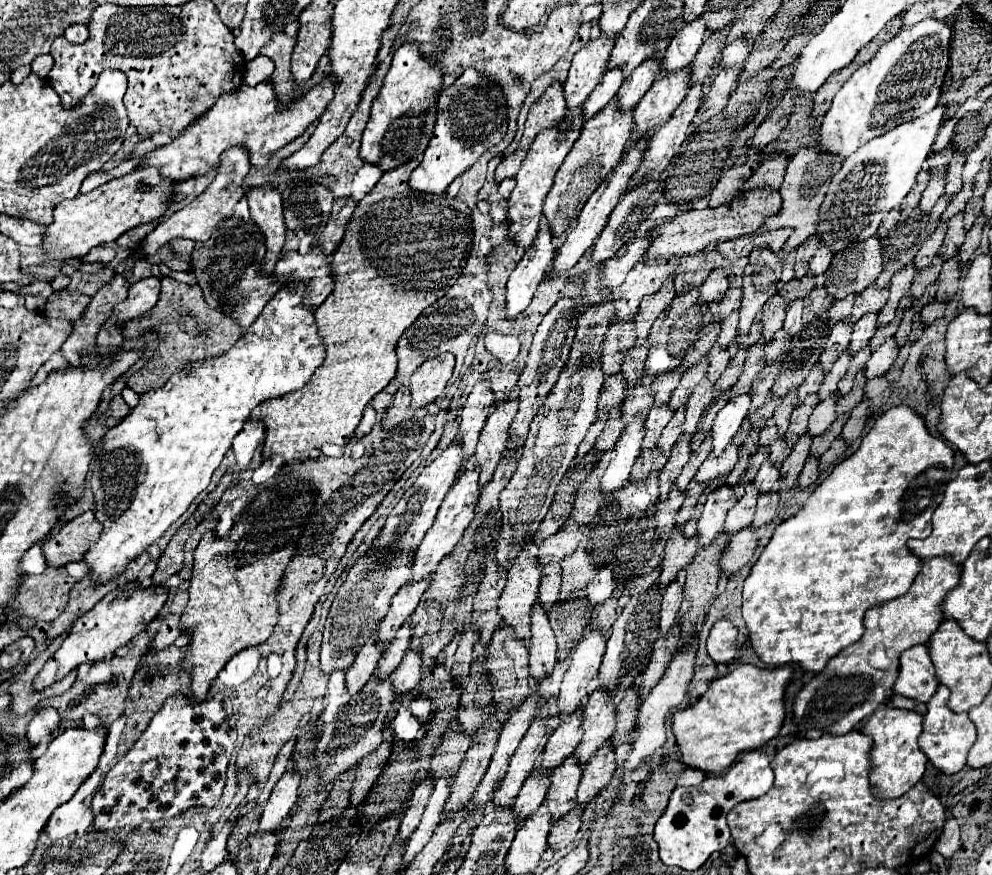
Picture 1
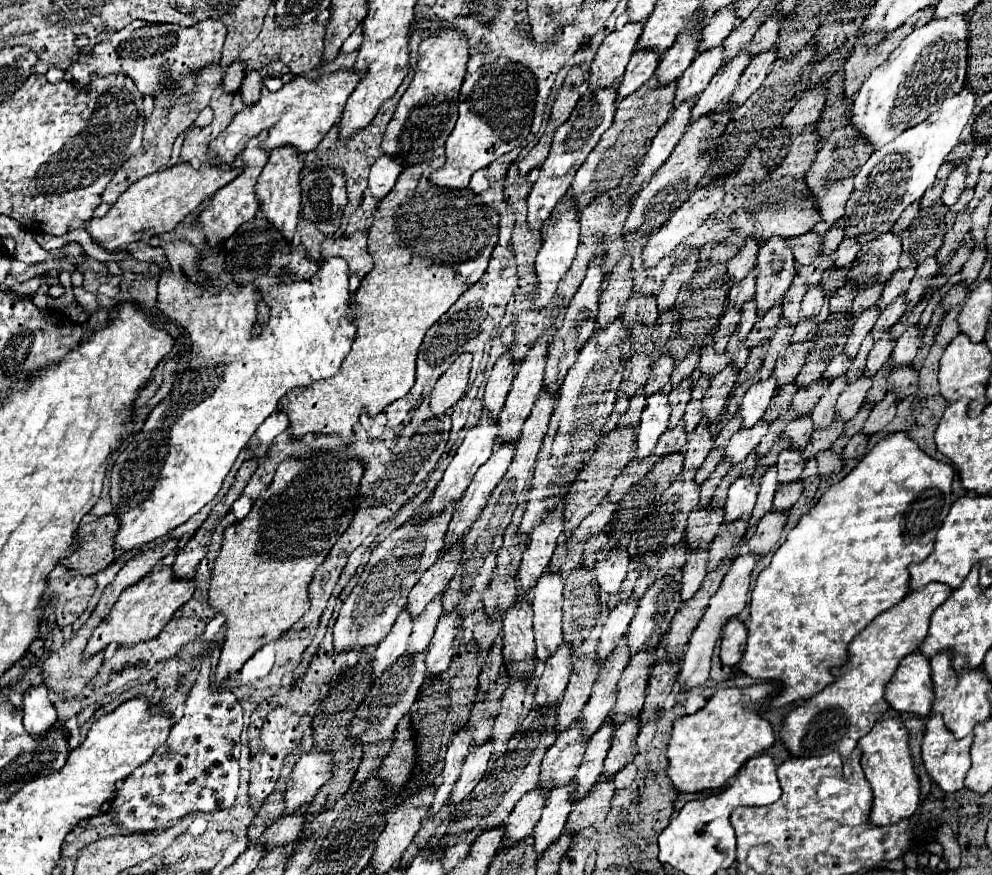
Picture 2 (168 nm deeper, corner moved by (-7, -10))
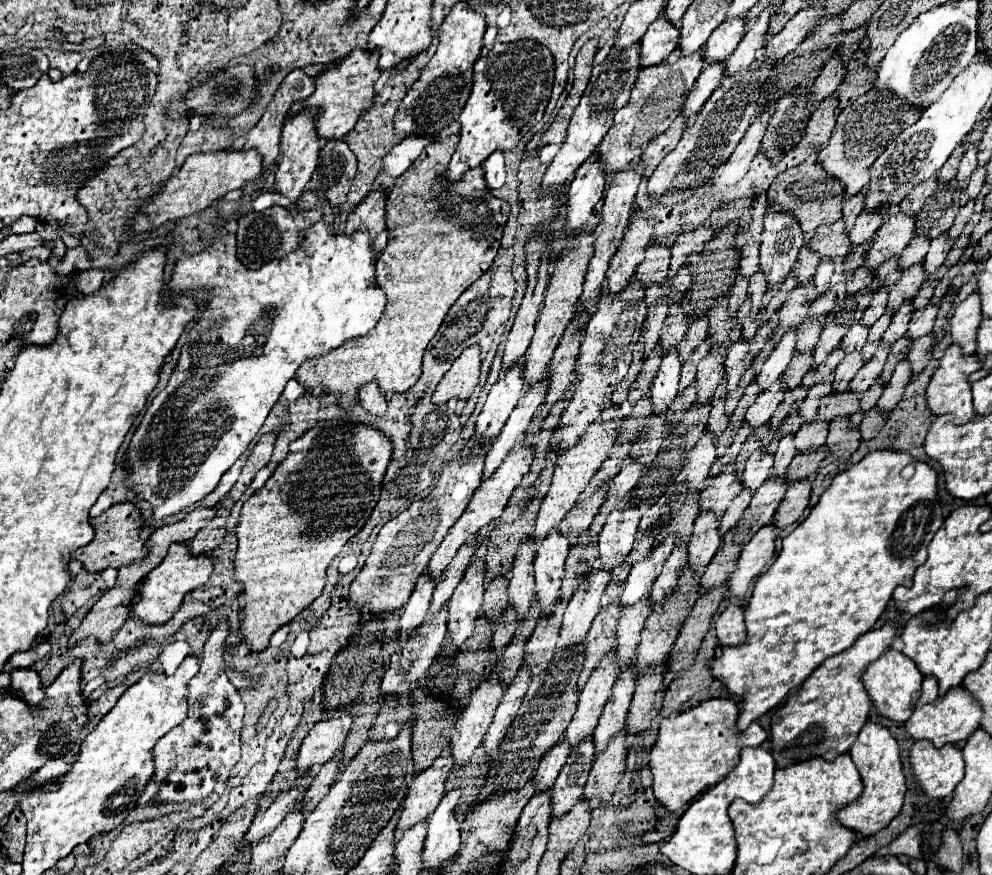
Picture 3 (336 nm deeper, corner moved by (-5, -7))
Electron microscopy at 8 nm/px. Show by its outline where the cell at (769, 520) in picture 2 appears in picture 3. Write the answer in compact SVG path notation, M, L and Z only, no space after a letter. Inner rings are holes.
M804 478L804 480L798 480L798 482L790 484L788 492L786 492L786 498L784 498L784 504L780 504L780 508L774 516L774 524L780 530L794 524L802 516L802 512L808 508L810 494L812 494L810 478Z

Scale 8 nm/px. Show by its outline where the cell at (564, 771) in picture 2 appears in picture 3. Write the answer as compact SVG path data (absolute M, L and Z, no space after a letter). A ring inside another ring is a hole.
M614 648L604 656L604 660L600 660L600 664L596 666L596 670L590 674L582 694L580 694L580 702L578 702L578 710L568 726L568 730L564 732L564 738L574 746L580 744L580 740L584 736L588 736L588 732L594 732L596 722L604 710L604 704L610 696L610 690L616 682L618 674L616 674L616 656L614 656Z

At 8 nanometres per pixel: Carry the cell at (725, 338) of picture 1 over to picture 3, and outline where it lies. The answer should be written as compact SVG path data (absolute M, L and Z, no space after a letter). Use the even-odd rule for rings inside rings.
M756 272L750 276L750 288L748 288L748 296L752 300L752 312L758 312L760 308L760 302L762 302L762 296L766 292L768 284L766 284L766 278L764 278L764 272Z

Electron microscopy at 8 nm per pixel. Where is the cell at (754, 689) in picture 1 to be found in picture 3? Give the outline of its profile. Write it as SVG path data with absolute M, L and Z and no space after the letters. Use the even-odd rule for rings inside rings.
M714 698L660 722L658 740L652 746L648 760L654 776L652 790L658 804L668 812L684 808L692 798L708 786L714 786L740 762L740 750L744 746L760 746L768 738L760 724L750 724L746 732L734 732L736 718L738 706L734 700Z

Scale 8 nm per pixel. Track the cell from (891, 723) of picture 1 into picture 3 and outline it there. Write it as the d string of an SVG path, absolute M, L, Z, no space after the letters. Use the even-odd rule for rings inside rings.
M868 722L856 742L850 748L850 758L854 760L862 782L864 782L864 790L860 794L860 798L848 806L844 806L836 818L842 826L850 828L852 832L856 832L860 838L876 834L880 830L884 830L892 818L900 812L902 802L904 802L904 794L906 794L906 782L904 782L904 774L902 774L902 764L900 764L900 754L898 754L898 744L892 738L890 730L886 730L880 724Z

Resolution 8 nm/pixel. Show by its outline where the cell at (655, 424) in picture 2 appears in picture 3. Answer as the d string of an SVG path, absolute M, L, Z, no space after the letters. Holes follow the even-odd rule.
M672 348L662 358L660 370L658 370L654 384L652 384L652 402L654 402L656 414L662 414L668 408L668 404L676 398L678 382L680 382L680 370L682 370L682 362L678 358L678 350Z

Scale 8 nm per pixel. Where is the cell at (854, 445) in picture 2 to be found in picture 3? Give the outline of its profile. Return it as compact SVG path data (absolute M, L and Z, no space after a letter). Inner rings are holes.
M872 408L870 412L866 412L866 414L864 414L864 422L860 424L862 440L870 440L870 438L874 438L874 436L880 432L880 428L884 426L884 422L886 422L886 416L880 414L878 408Z

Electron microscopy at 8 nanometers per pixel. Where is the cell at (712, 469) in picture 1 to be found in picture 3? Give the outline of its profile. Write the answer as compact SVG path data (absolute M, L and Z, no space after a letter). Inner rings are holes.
M778 378L768 390L764 390L758 398L756 398L756 402L748 408L748 412L746 412L746 422L752 426L752 428L760 428L760 426L764 426L770 418L772 418L772 414L774 414L774 410L778 408L778 404L782 402L782 392L786 390L786 386L782 384L782 378Z

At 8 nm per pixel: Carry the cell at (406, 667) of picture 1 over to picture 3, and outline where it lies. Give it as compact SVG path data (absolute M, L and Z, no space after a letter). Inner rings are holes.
M476 558L460 586L448 600L448 636L452 640L466 640L472 636L476 618L482 606L482 596L486 590L486 560Z

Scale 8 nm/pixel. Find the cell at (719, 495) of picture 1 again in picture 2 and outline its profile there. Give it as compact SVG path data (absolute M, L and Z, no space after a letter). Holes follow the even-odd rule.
M746 475L738 477L728 489L728 497L724 503L724 523L730 525L738 521L742 515L750 513L754 509L756 495L758 495L758 483L754 483Z

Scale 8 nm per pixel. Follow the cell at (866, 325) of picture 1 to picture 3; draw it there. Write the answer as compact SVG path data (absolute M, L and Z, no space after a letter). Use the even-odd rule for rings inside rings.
M922 262L906 268L902 278L890 288L888 310L898 310L908 298L916 296L924 280L926 280L926 274L924 274L924 268L922 268Z

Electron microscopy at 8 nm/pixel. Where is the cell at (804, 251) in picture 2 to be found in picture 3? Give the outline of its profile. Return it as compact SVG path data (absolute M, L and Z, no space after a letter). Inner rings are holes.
M838 220L836 224L828 224L824 228L818 228L814 238L810 240L810 250L820 252L820 258L848 256L850 248L852 248L852 242L848 238L848 230L842 220Z

